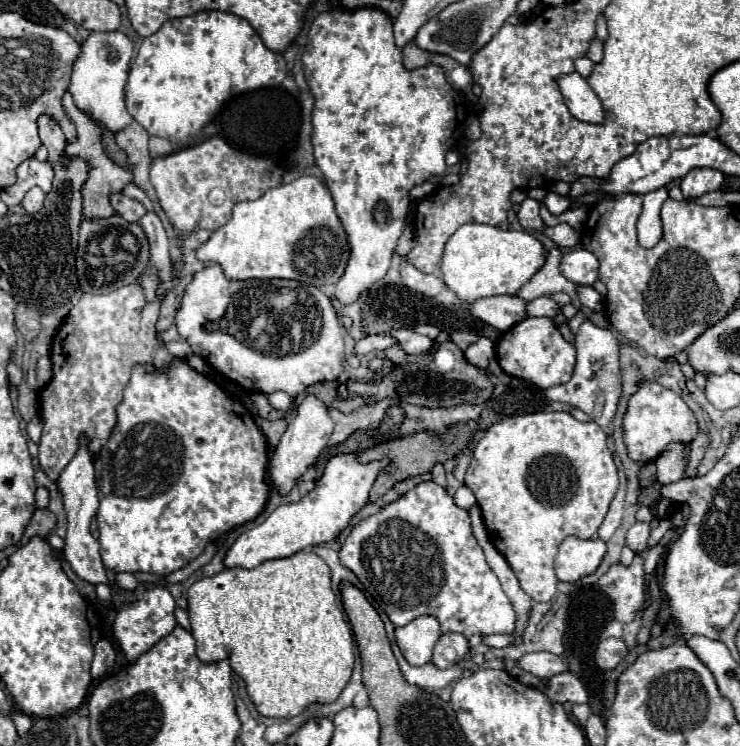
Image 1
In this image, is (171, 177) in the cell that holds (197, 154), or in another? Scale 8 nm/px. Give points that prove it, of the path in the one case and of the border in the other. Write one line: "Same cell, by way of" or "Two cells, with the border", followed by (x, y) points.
Same cell, by way of (184, 164)

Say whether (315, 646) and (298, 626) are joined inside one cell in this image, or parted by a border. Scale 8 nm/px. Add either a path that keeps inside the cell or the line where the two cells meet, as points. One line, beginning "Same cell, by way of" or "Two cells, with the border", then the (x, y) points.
Same cell, by way of (296, 644)

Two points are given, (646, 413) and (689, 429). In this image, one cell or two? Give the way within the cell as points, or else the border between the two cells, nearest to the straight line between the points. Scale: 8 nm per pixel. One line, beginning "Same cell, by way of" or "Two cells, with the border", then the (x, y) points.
Same cell, by way of (667, 420)

